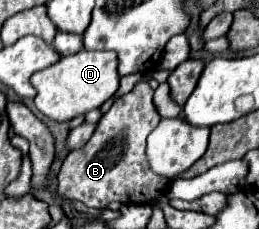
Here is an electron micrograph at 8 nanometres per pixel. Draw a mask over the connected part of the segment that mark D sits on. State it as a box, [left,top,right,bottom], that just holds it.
[31,50,119,122]

